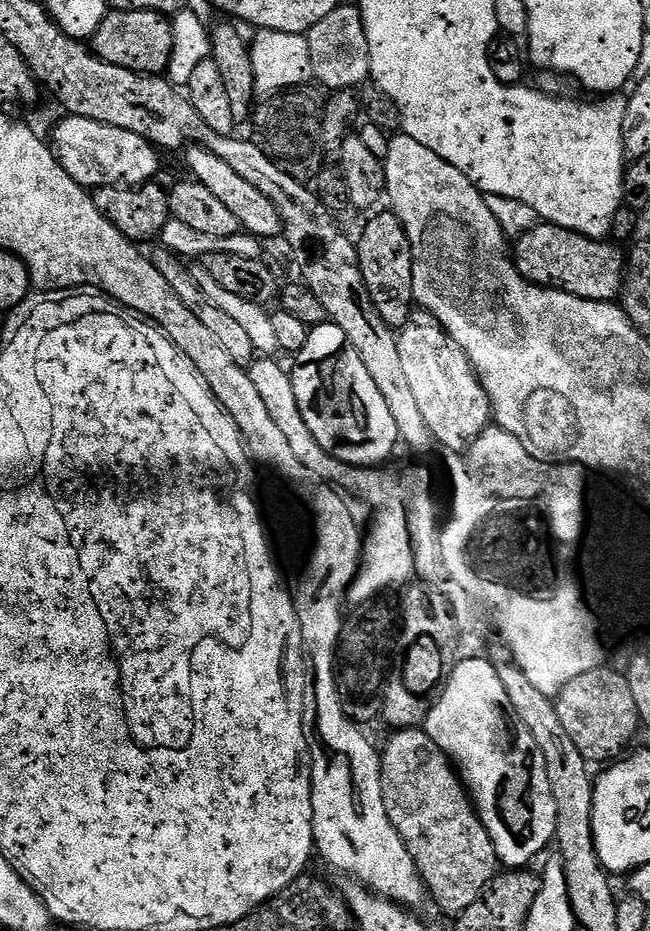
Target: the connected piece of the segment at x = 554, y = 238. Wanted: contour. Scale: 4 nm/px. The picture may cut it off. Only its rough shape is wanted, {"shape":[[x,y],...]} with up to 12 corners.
{"shape":[[540,222],[515,241],[533,284],[615,301],[626,252]]}

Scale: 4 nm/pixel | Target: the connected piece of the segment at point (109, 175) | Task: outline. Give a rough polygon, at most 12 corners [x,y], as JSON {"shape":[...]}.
{"shape":[[65,115],[50,144],[81,188],[157,179],[146,138]]}

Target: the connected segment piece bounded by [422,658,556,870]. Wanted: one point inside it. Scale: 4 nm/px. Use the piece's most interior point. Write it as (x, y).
(472, 721)

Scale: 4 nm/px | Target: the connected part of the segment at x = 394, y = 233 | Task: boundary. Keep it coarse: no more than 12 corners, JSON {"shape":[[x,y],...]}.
{"shape":[[385,210],[356,244],[366,290],[399,330],[414,311],[410,238]]}

